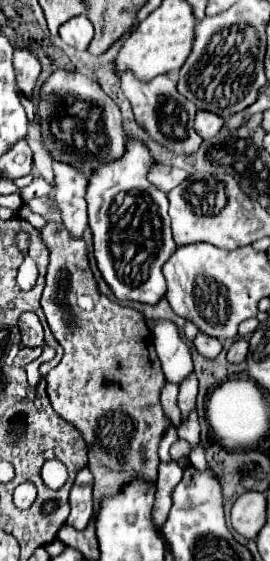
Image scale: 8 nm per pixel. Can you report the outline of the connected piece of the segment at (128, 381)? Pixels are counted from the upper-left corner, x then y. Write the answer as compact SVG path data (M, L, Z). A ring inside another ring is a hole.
M47 223L41 233L51 249L41 307L51 333L65 349L61 363L45 377L47 393L55 413L77 427L87 443L95 513L99 511L99 499L119 491L131 475L157 479L157 449L173 425L161 407L165 377L143 313L99 293L85 241L71 239L61 223ZM83 295L91 297L91 309L81 309L79 299Z

